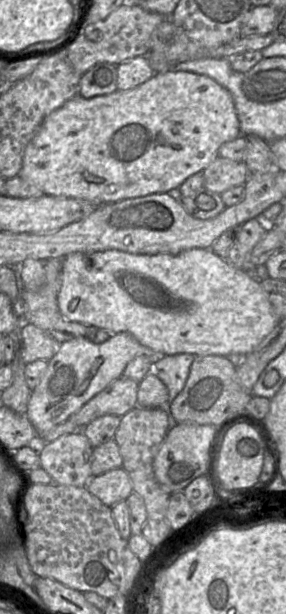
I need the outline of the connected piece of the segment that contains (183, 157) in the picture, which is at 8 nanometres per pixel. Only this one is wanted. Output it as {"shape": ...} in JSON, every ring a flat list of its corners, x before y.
{"shape":[[168,69,126,91,90,99,79,94,52,111,25,148,19,174,44,194,88,200,95,205,155,193,175,194,190,176,203,172,217,157,220,146,241,135,230,92,212,78]]}

